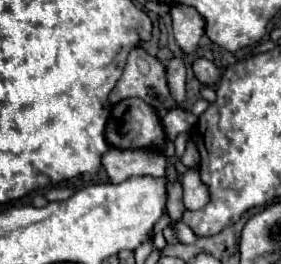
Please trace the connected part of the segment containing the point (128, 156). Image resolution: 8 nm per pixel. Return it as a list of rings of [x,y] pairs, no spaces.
[[[110,148],[102,154],[102,166],[112,184],[120,184],[132,176],[164,176],[164,154],[154,150],[118,150]]]

